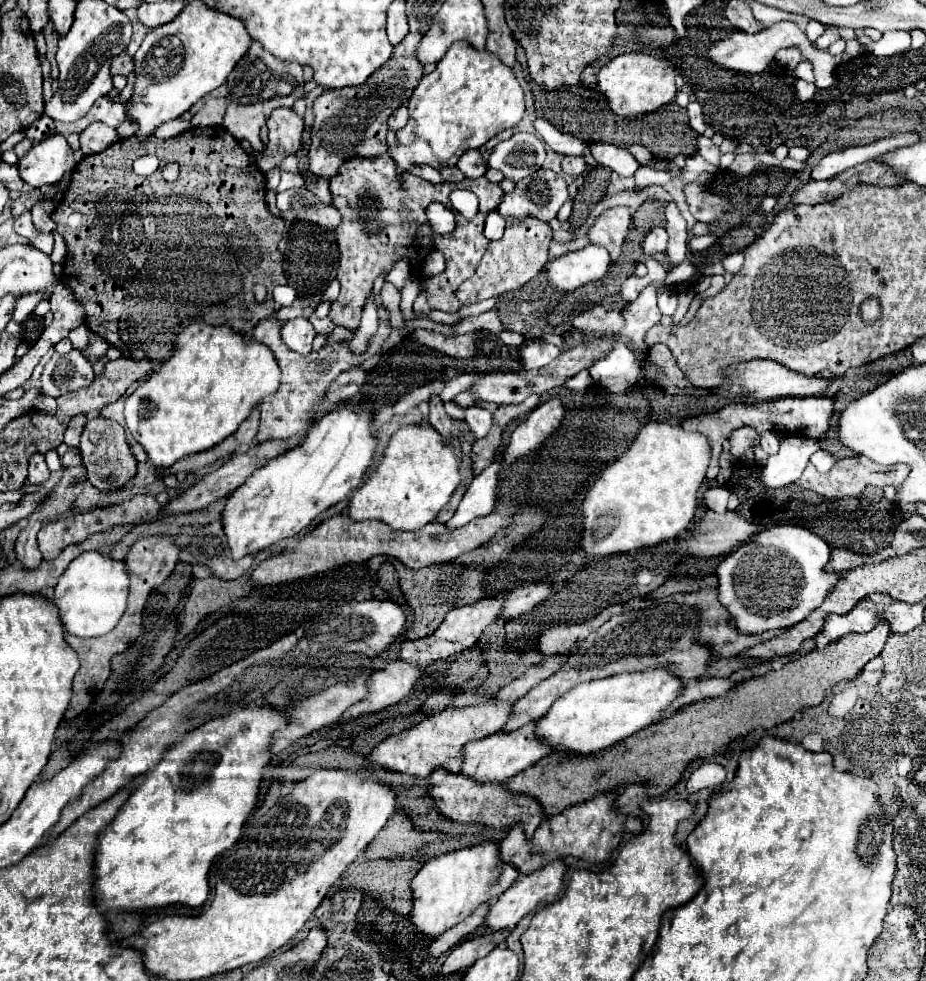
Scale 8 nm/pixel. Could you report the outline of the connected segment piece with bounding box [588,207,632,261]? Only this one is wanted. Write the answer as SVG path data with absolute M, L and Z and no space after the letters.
M628 207L608 209L596 219L594 227L588 231L590 243L606 247L610 251L612 261L616 261L620 255L620 247L624 243L624 235L628 235L630 221L632 221L632 213L628 211Z

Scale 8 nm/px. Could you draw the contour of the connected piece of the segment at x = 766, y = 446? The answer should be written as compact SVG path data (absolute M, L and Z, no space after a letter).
M764 431L764 433L762 433L762 449L764 449L768 455L776 455L776 453L778 453L778 447L780 447L780 443L778 443L778 439L776 439L776 433Z

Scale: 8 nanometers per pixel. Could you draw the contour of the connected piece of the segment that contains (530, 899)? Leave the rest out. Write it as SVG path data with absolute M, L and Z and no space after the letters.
M552 861L546 867L542 867L540 871L534 871L530 875L520 875L518 881L514 881L514 885L510 889L506 889L506 893L502 893L494 903L490 903L490 913L486 913L484 925L492 931L514 929L518 925L518 921L522 917L526 917L528 913L534 913L534 911L554 903L562 893L564 871L566 871L566 865L562 861Z

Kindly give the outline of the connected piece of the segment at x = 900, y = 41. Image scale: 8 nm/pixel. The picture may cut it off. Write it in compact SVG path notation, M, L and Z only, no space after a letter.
M888 31L882 35L880 41L870 43L866 47L868 53L878 55L878 57L886 57L886 55L896 55L902 53L910 47L910 33L906 31Z

